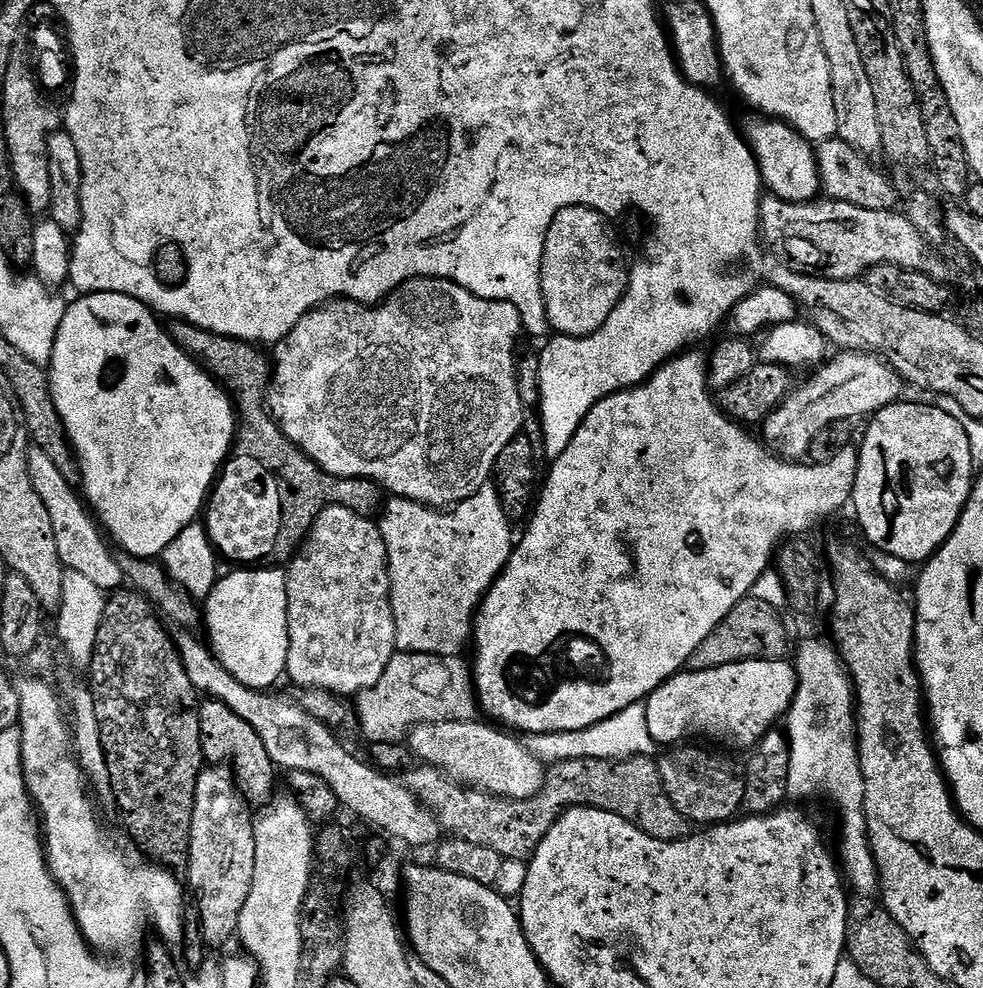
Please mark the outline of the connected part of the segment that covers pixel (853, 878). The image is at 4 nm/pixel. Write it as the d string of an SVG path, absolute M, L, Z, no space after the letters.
M808 640L800 648L800 653L794 659L794 667L796 669L796 696L792 700L792 707L787 713L786 721L788 720L788 728L786 727L786 735L788 738L790 764L789 764L789 784L788 795L795 796L825 796L828 800L833 800L836 803L836 808L840 811L840 852L838 848L838 860L842 865L843 875L846 877L847 883L852 886L855 893L861 896L872 896L880 887L880 872L876 868L874 862L874 854L870 846L870 834L866 824L866 814L864 813L864 799L866 798L866 782L862 776L862 766L860 765L860 746L856 735L856 714L854 711L854 689L852 687L852 677L848 675L848 670L844 666L843 660L840 658L839 652L831 643L823 644L820 640Z

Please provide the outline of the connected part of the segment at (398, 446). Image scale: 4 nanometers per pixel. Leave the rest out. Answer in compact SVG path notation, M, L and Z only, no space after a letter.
M416 276L400 285L375 306L343 298L329 300L327 304L307 312L290 330L290 334L286 334L286 338L282 338L274 346L266 401L271 419L280 423L287 439L298 445L321 470L332 476L373 480L382 486L385 493L402 500L413 500L415 504L424 504L428 508L452 510L463 506L466 498L478 494L478 490L482 490L493 479L498 454L506 450L506 446L515 436L521 435L526 409L518 394L516 381L516 339L519 338L524 324L525 317L520 315L511 300L483 300L470 294L470 290L458 286L453 280L443 280L437 276Z

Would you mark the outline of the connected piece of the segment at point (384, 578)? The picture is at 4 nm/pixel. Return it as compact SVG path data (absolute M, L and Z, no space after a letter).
M334 506L322 510L318 518L312 521L312 529L308 531L308 537L300 545L295 556L292 557L286 568L288 577L288 671L287 679L301 684L301 689L321 688L341 698L355 698L365 692L386 670L390 658L396 655L396 623L392 613L392 579L388 577L388 551L386 542L380 533L379 523L367 516L359 516L354 510L344 506Z

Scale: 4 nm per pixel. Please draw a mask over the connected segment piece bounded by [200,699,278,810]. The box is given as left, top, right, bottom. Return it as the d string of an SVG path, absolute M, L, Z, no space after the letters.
M205 699L200 704L200 733L205 761L212 766L227 766L236 782L236 789L253 809L260 810L272 803L277 795L278 769L270 754L266 754L266 746L262 746L262 738L258 738L250 722L242 722L242 718L238 718L230 706Z

